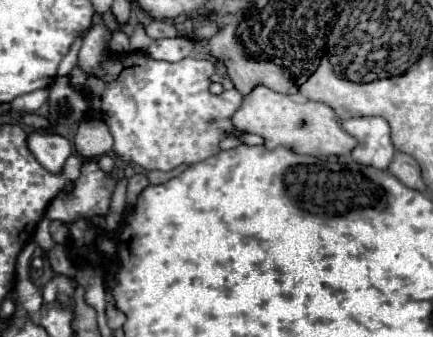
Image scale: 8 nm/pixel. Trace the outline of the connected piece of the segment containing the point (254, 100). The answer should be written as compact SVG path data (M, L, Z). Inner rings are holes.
M257 87L253 95L247 95L239 111L233 115L233 125L241 131L261 135L265 139L267 149L283 145L301 155L317 155L317 157L347 155L357 145L357 141L349 133L341 131L341 125L337 121L339 119L335 117L333 109L329 109L323 103L297 103L289 99L289 95L269 91L267 87Z

